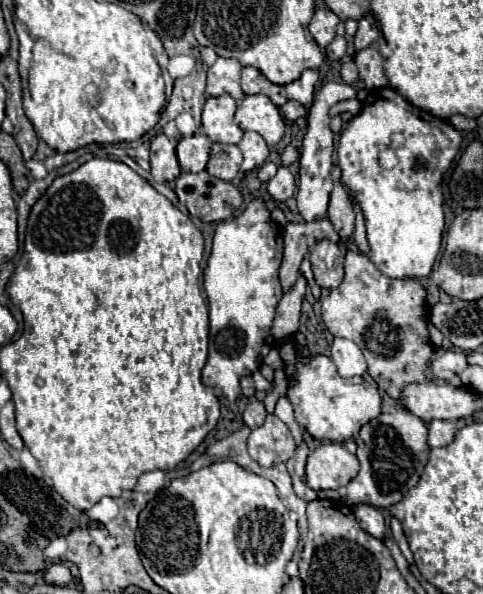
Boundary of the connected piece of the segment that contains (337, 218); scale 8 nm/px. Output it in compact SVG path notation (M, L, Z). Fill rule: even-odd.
M338 164L334 166L332 177L333 189L330 195L330 205L328 205L328 219L332 221L342 241L346 241L354 231L354 209L352 209L348 191L340 183L341 171Z

